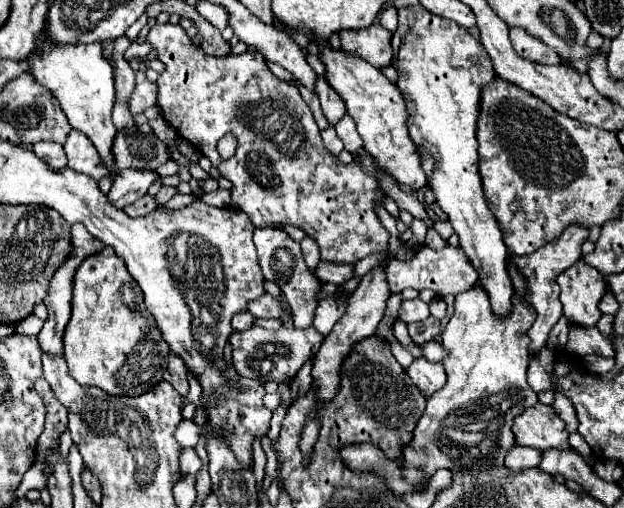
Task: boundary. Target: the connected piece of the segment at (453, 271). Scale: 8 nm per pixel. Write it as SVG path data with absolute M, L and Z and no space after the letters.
M421 247L417 249L415 257L409 261L401 261L401 259L389 261L387 281L389 281L391 293L399 293L407 287L413 287L417 291L431 289L439 297L445 297L445 295L457 295L469 289L477 281L477 269L469 265L469 259L465 257L465 251L461 247L445 247L441 251L435 251L431 247Z

